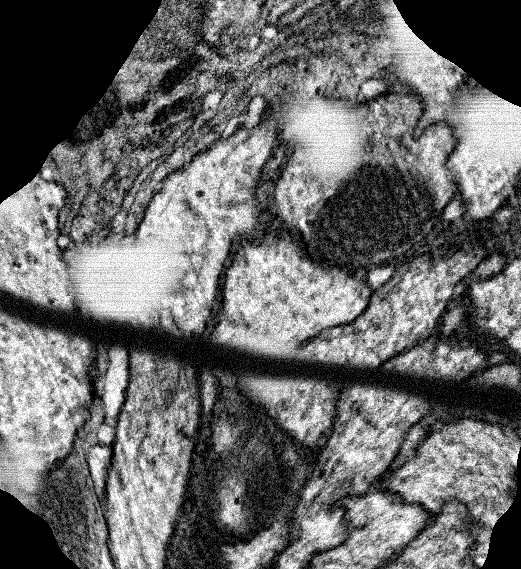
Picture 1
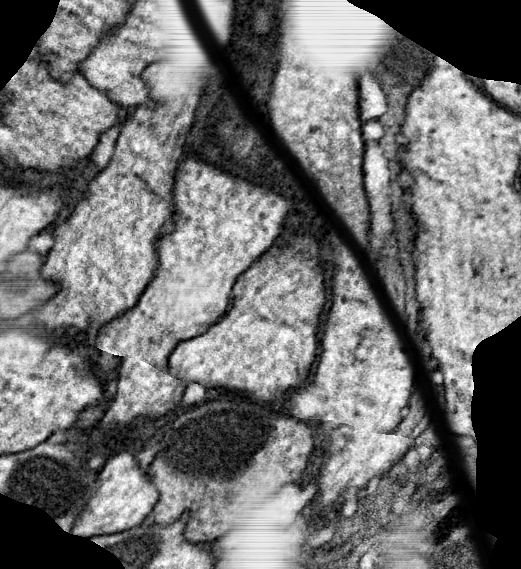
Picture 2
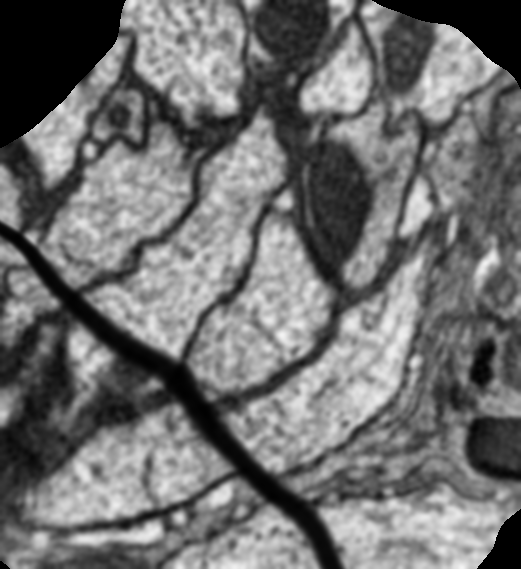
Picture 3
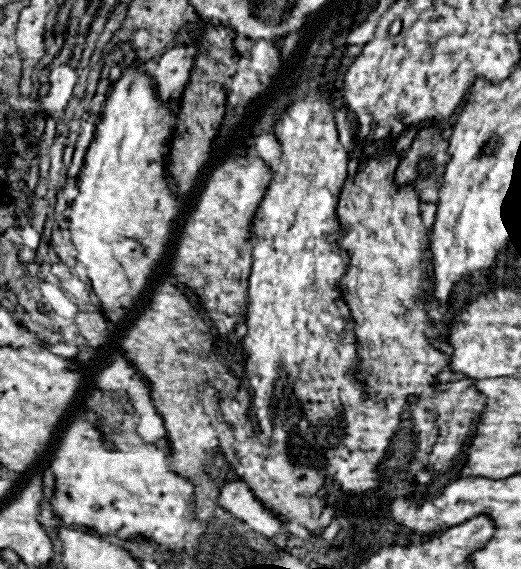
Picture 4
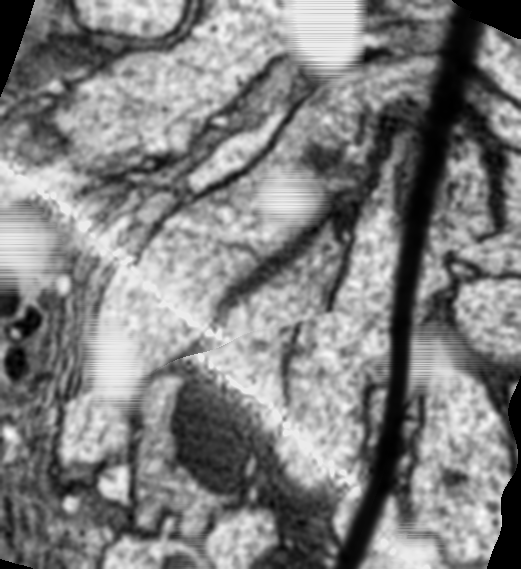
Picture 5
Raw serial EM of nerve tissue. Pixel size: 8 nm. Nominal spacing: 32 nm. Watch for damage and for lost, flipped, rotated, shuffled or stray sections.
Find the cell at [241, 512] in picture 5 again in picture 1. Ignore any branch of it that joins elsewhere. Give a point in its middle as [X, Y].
[489, 168]

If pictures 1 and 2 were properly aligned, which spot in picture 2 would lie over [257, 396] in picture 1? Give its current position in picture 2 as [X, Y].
[265, 191]

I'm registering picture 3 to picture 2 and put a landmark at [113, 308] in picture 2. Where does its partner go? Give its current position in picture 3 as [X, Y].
[188, 180]

